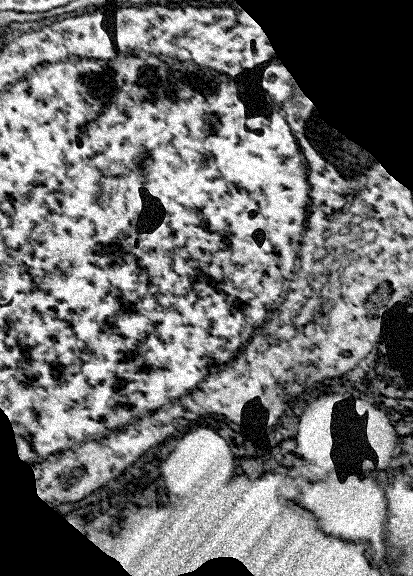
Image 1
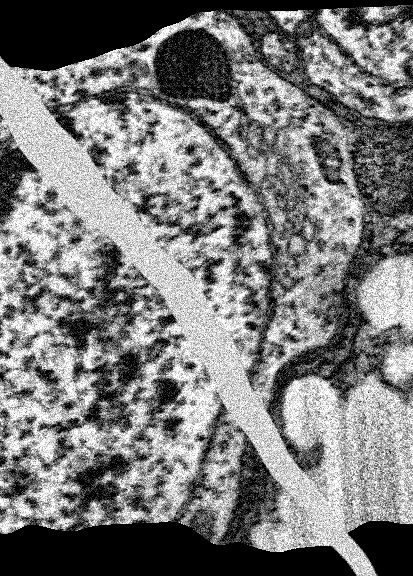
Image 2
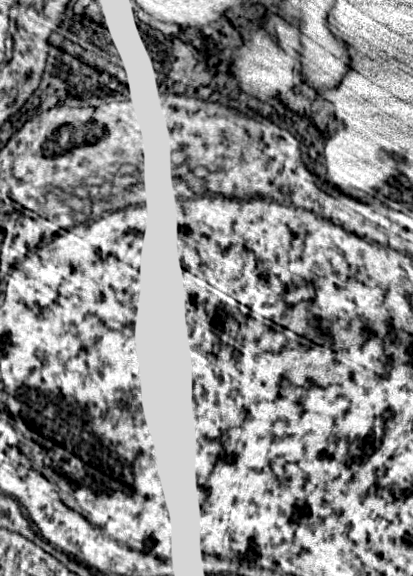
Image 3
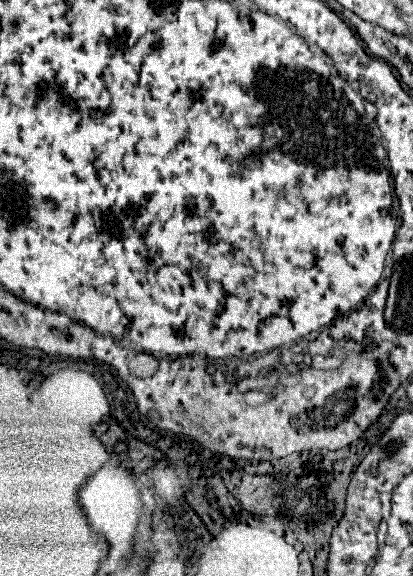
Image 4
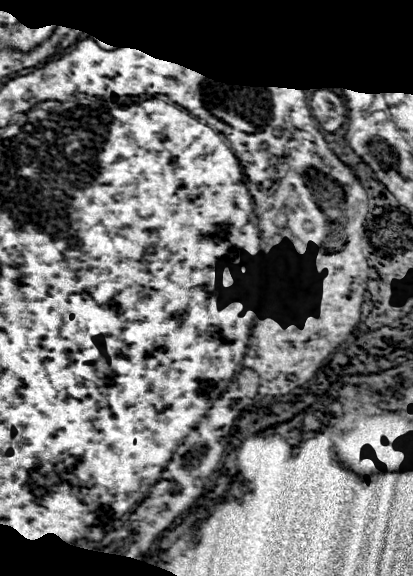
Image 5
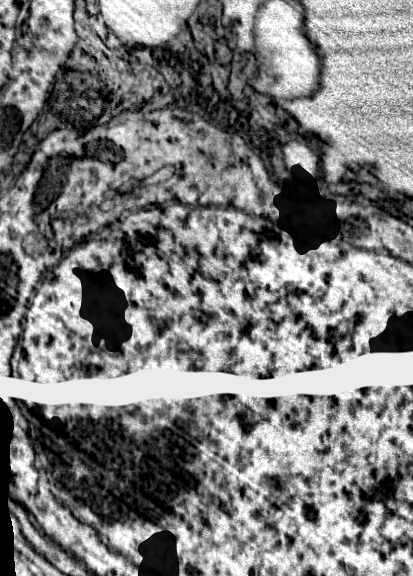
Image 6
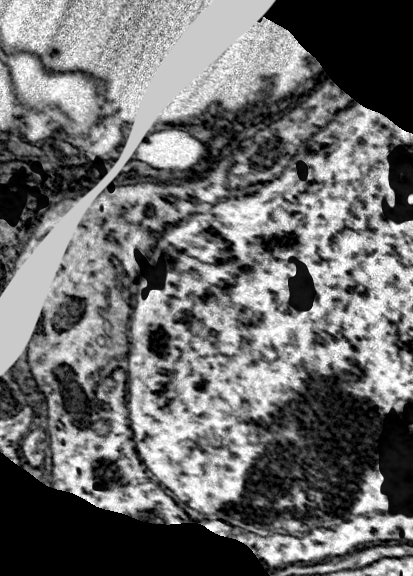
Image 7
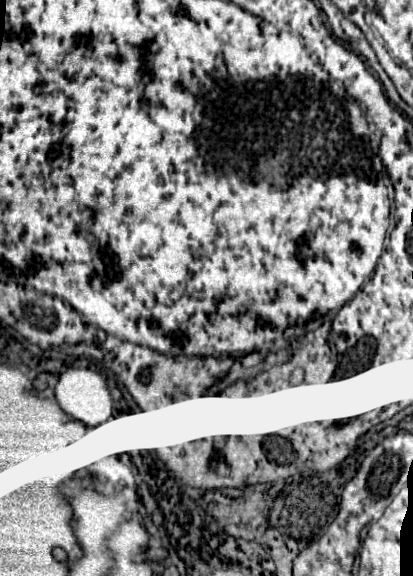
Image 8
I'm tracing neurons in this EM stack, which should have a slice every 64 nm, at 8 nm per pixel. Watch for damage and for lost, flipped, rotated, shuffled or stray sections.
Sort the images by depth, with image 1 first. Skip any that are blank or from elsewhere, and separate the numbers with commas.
1, 2, 3, 4, 5, 6, 7, 8

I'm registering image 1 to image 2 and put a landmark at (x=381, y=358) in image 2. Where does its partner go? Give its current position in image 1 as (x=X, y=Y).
(x=287, y=474)

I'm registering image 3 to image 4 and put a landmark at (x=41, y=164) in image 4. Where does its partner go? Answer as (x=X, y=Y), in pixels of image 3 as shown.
(x=396, y=391)

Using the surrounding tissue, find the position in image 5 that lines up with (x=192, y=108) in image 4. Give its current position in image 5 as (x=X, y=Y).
(x=7, y=277)

